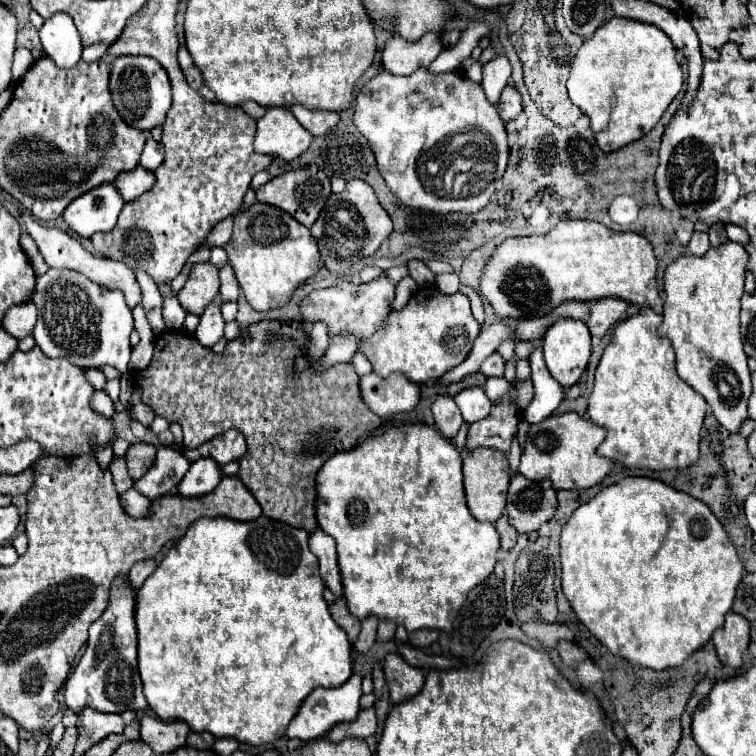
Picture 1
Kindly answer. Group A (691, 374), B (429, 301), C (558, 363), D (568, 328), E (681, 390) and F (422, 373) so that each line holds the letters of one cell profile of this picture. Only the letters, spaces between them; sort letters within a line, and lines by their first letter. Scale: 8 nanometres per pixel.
A
B F
C D
E

